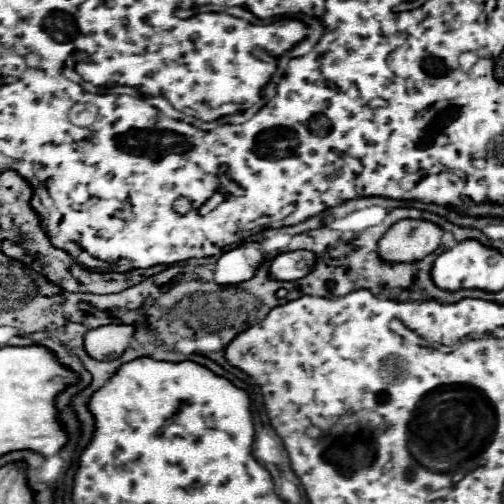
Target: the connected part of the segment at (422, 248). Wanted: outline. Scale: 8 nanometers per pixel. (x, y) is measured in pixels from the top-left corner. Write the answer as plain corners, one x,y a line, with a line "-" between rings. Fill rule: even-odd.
402,220
378,242
378,256
392,264
418,262
440,246
442,230
426,220

